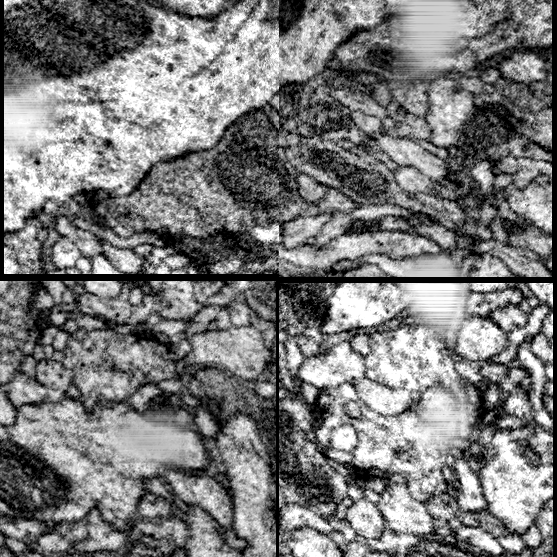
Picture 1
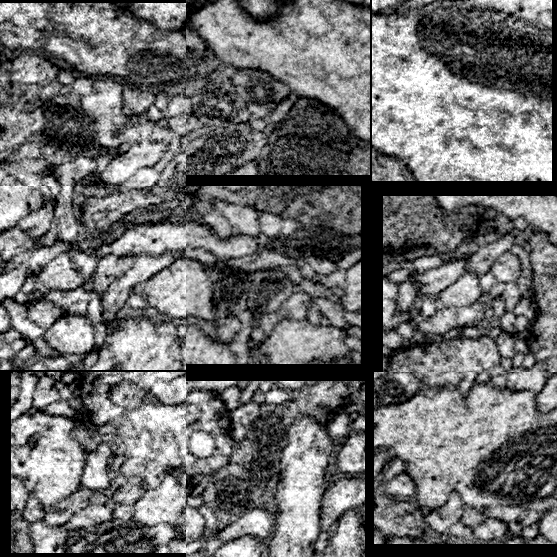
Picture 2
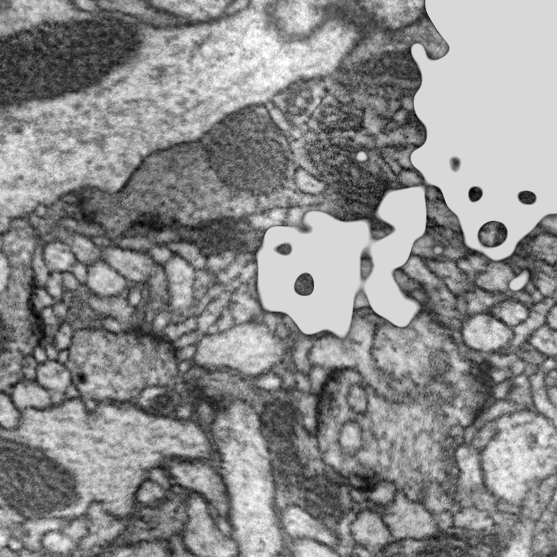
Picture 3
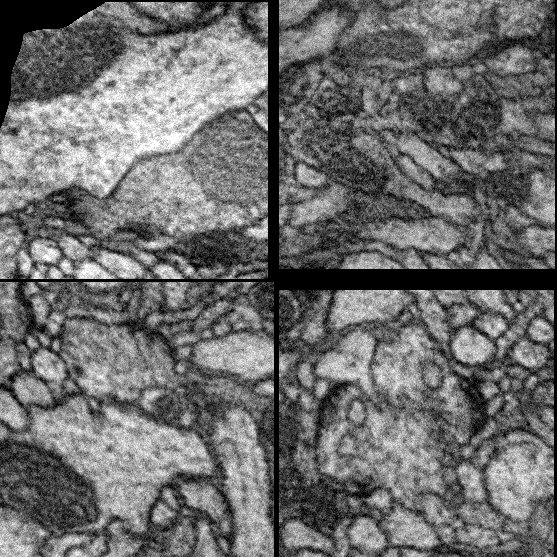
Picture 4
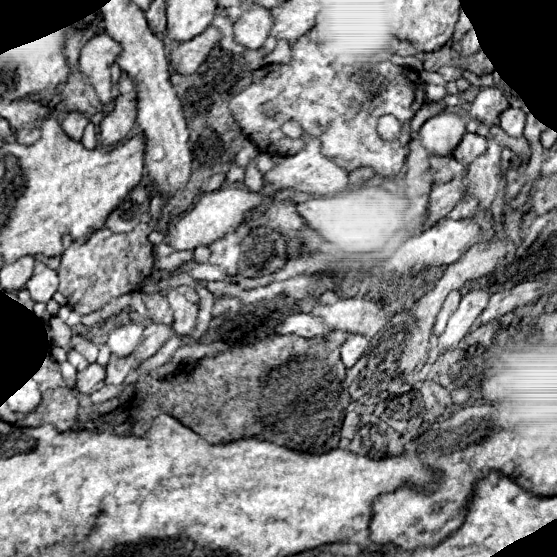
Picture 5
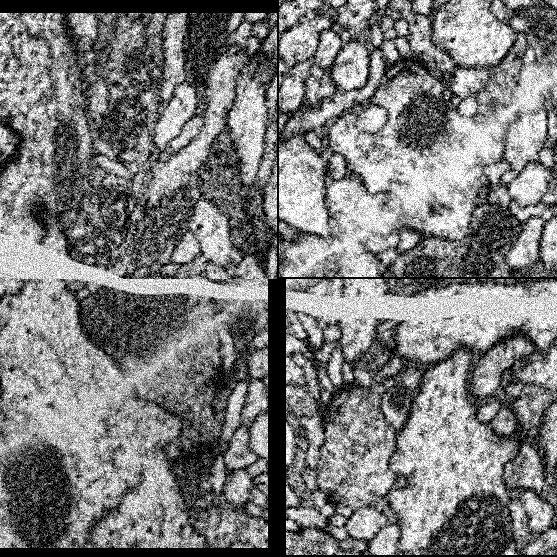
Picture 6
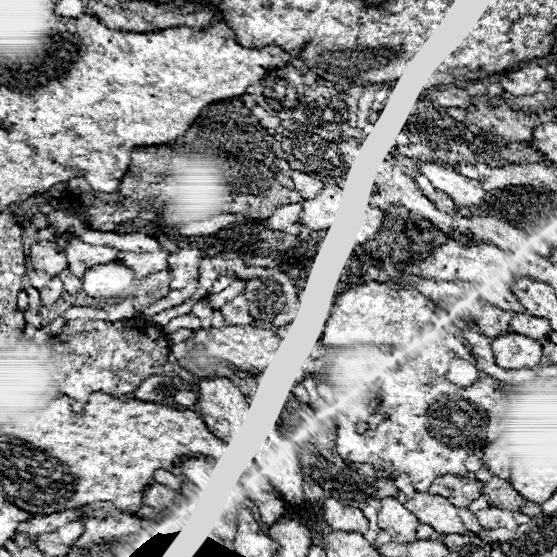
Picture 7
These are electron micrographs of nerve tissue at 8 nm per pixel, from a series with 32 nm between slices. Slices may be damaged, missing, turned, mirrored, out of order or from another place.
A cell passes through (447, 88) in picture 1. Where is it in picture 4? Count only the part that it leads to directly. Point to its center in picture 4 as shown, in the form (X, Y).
(436, 81)

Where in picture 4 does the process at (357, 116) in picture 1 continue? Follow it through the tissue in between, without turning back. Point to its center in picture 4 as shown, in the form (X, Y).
(369, 97)

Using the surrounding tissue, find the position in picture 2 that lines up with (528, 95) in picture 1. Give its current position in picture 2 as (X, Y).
(28, 96)

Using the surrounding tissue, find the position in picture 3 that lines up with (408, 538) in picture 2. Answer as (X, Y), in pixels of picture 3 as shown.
(141, 544)

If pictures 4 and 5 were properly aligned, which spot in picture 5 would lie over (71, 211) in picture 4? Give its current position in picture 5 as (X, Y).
(128, 411)

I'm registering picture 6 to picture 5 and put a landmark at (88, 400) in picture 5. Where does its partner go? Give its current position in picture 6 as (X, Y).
(217, 495)

